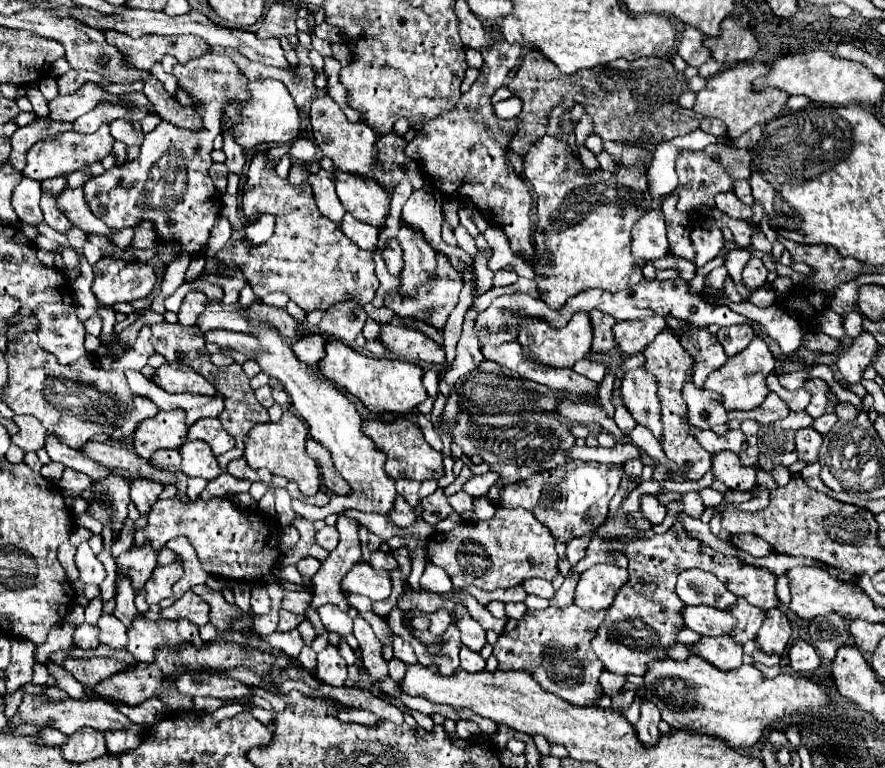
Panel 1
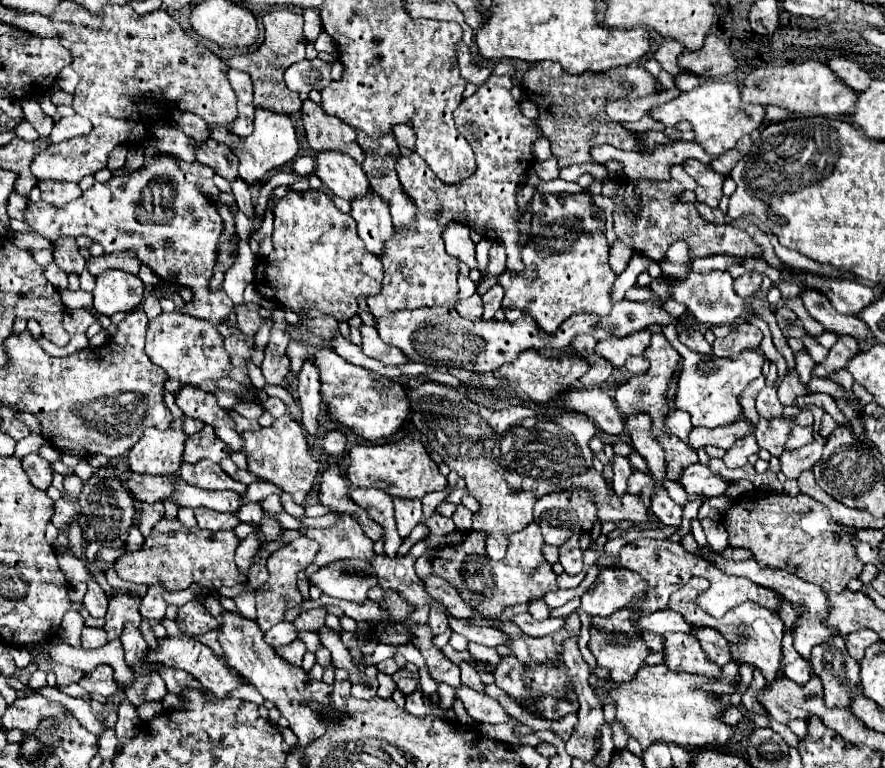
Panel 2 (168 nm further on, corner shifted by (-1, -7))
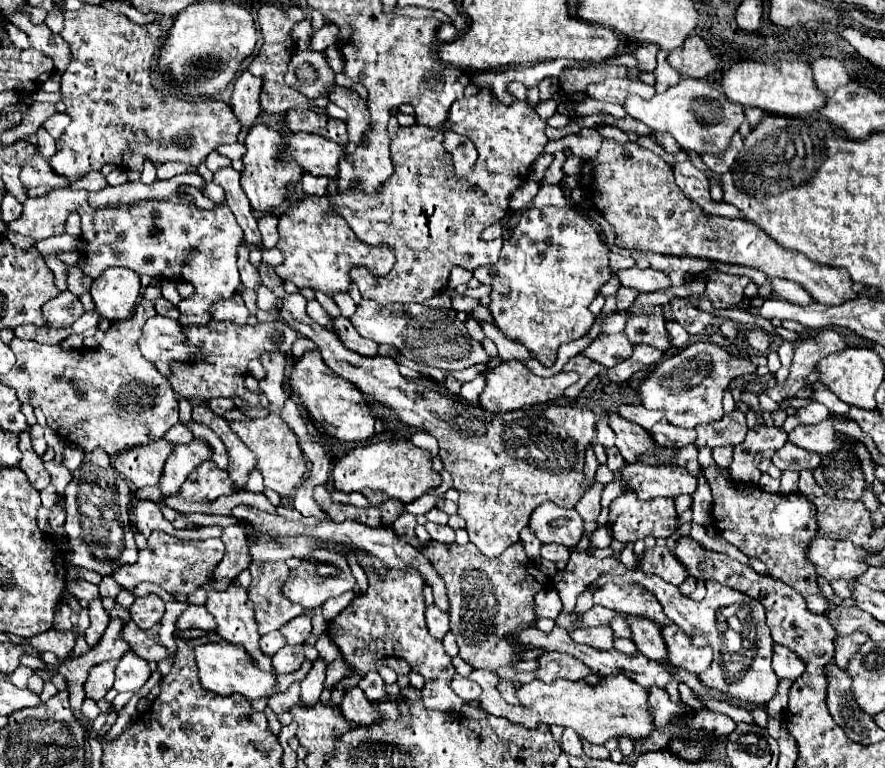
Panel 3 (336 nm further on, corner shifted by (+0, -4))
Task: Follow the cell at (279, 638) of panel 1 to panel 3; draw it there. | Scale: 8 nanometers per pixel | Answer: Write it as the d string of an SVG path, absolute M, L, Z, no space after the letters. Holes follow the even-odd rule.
M285 645L273 655L275 673L295 673L303 661L303 645Z

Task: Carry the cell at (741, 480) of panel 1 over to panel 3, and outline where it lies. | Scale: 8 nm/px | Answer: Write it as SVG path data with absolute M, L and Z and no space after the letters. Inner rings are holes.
M625 465L621 471L621 479L627 483L627 489L633 489L639 499L653 497L677 497L683 493L693 493L697 489L697 477L689 477L685 469L679 465Z

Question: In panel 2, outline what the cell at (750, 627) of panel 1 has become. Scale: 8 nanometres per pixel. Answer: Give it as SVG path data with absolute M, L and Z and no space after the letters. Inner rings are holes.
M694 628L690 634L700 642L704 654L708 656L710 662L724 666L730 662L730 648L726 648L726 640L714 632L714 628Z

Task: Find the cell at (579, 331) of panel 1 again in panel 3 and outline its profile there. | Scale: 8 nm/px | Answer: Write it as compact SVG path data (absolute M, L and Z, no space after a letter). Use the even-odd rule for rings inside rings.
M503 361L501 365L487 371L487 385L479 397L479 405L487 411L493 411L493 413L515 411L515 409L521 409L527 405L555 401L575 381L579 381L579 375L575 371L561 371L549 379L543 379L543 377L533 375L523 361Z

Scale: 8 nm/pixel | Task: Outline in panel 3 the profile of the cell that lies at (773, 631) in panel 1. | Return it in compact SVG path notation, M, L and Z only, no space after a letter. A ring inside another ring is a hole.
M629 571L625 575L615 577L613 583L641 583L659 599L665 615L693 639L695 647L713 647L713 663L707 671L699 675L705 687L731 693L733 697L751 703L767 703L775 695L779 677L773 673L771 667L773 639L769 627L765 625L765 609L759 601L753 601L751 597L745 597L745 593L737 593L731 587L723 587L717 581L705 581L707 595L703 601L693 601L685 597L675 585L669 585L655 575L645 577L643 573Z

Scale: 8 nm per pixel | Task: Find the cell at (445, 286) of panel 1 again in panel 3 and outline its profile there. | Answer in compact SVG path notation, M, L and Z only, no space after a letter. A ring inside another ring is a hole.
M483 87L477 95L459 99L451 105L449 125L455 129L455 133L467 135L479 151L477 165L469 177L449 179L451 171L439 173L439 145L443 139L441 133L429 135L427 127L413 125L413 127L401 127L397 137L391 141L391 161L395 171L385 181L379 195L373 197L361 193L329 195L329 199L335 205L335 211L345 217L345 221L361 241L365 241L367 245L387 245L395 255L393 269L383 277L375 277L362 267L362 270L366 271L366 277L377 278L373 285L371 282L368 282L368 285L357 285L363 299L373 299L379 305L425 303L427 299L431 299L433 295L437 295L447 287L449 273L455 265L463 265L465 269L477 269L480 266L496 264L499 260L503 238L484 241L481 239L481 231L497 223L505 215L511 195L515 193L517 187L521 187L527 181L529 165L543 153L543 147L549 141L545 135L545 121L525 101L513 101L511 105L505 105L503 101L495 99L495 93L491 89Z

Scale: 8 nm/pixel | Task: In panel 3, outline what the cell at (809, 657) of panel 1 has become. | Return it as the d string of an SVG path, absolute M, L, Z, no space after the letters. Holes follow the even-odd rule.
M775 645L775 649L773 649L773 671L777 673L777 677L785 677L785 679L795 681L803 673L803 669L805 669L803 661L793 651L789 651L783 645Z

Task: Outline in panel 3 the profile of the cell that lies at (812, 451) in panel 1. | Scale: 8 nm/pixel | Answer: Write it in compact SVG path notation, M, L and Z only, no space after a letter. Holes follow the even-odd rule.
M787 441L779 451L775 451L771 461L781 471L787 471L787 469L791 469L791 471L803 471L803 469L813 471L821 463L821 457L817 453L809 453L807 449L801 449L801 447Z

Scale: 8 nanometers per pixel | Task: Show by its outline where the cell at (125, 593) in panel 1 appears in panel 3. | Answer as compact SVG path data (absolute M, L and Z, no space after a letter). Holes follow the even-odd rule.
M131 649L119 659L115 669L115 689L117 691L139 691L141 685L151 677L149 661L135 655Z

